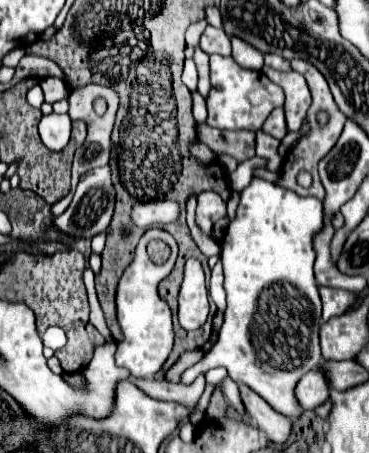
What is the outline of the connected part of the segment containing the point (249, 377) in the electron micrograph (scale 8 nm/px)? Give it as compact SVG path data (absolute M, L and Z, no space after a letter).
M252 178L252 182L242 190L242 200L240 200L240 206L238 206L238 212L236 212L236 218L230 222L228 226L228 232L226 232L226 238L222 240L222 252L220 252L220 258L222 258L222 264L224 264L224 290L228 294L228 308L224 312L224 324L220 328L220 334L218 334L218 342L210 348L210 352L198 362L194 364L192 368L188 368L188 374L182 376L182 384L190 384L194 382L196 376L208 372L210 368L216 368L216 366L224 366L230 374L230 378L234 382L242 382L246 386L250 386L254 392L258 392L274 410L278 410L280 414L288 416L288 418L300 418L302 414L302 406L298 404L298 398L294 396L294 384L298 384L298 380L310 372L312 368L316 368L320 362L322 362L322 352L320 352L320 344L318 344L318 332L320 332L320 320L322 320L322 304L320 304L320 296L318 296L318 284L316 284L316 278L314 278L314 236L318 236L318 232L322 232L324 228L324 208L322 208L322 200L314 198L314 196L308 196L308 198L302 198L298 196L296 192L290 192L286 188L278 188L276 184L272 182L266 182L262 178Z

